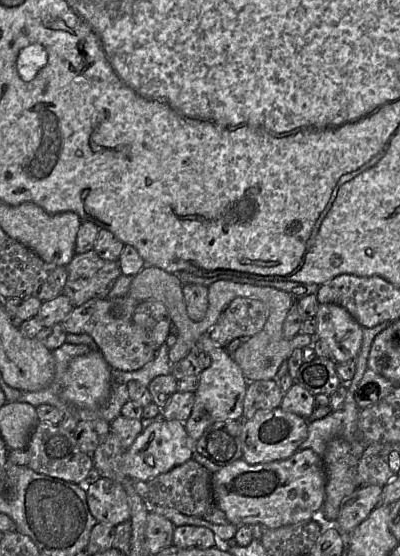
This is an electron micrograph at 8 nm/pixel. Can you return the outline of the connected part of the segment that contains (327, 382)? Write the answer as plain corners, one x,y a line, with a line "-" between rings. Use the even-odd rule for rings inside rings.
316,357
301,365
297,372
296,383
313,395
330,396
342,384
342,381
337,373
337,363
333,359

